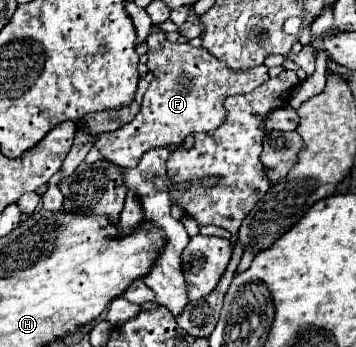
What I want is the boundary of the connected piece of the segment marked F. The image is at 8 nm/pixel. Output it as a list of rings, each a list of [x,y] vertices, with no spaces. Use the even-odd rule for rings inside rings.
[[[164,31],[150,33],[146,43],[148,43],[148,53],[146,53],[148,55],[148,69],[154,73],[154,79],[152,79],[146,95],[144,95],[140,115],[136,115],[134,121],[130,121],[128,125],[124,125],[118,131],[98,135],[98,141],[94,143],[94,147],[98,147],[100,153],[104,155],[104,159],[108,159],[112,163],[118,163],[120,167],[128,167],[128,169],[136,167],[140,157],[150,149],[176,147],[192,133],[214,131],[226,119],[226,109],[224,109],[226,97],[254,91],[258,85],[262,85],[268,79],[268,67],[266,65],[252,67],[247,71],[234,71],[228,68],[225,63],[218,61],[214,55],[210,55],[204,47],[192,47],[188,43],[182,45],[179,42],[168,41]]]

